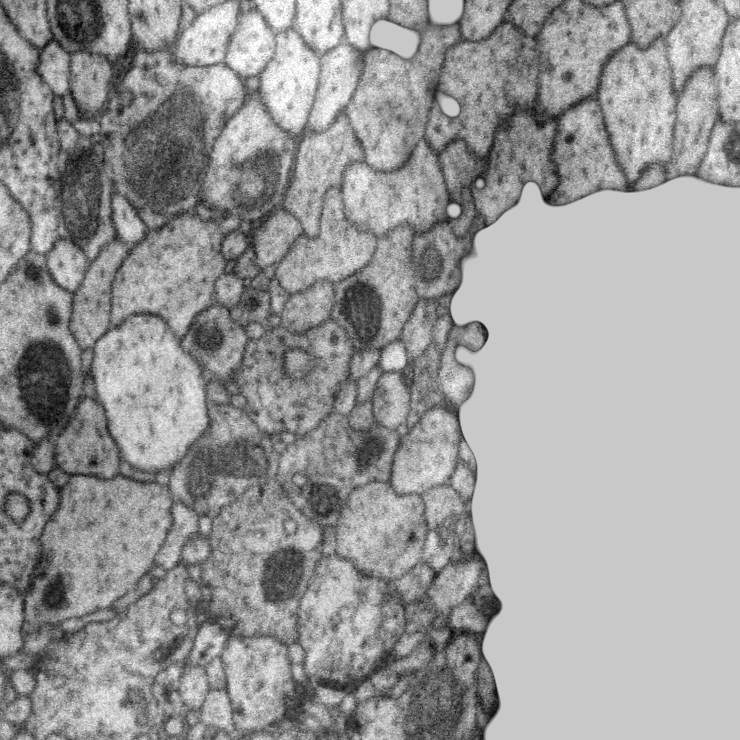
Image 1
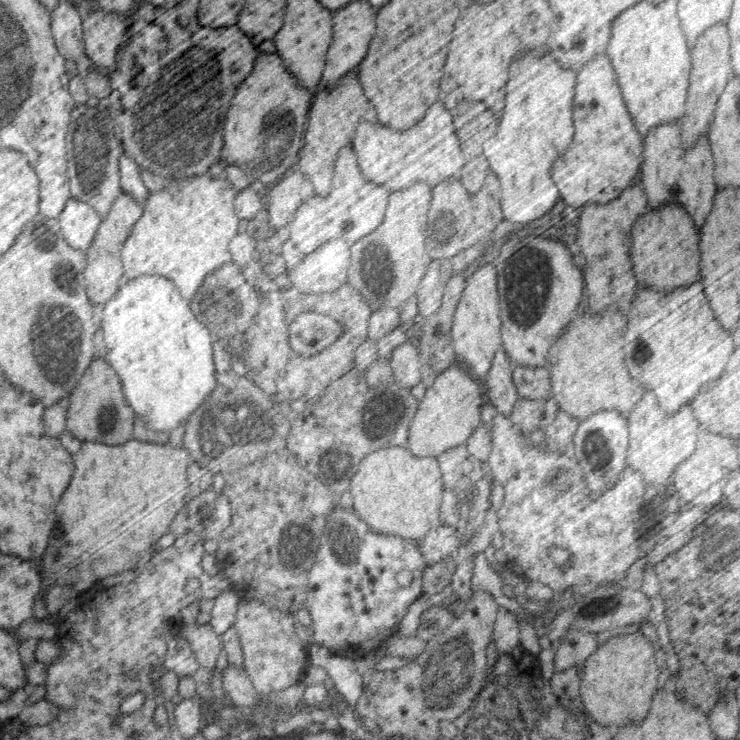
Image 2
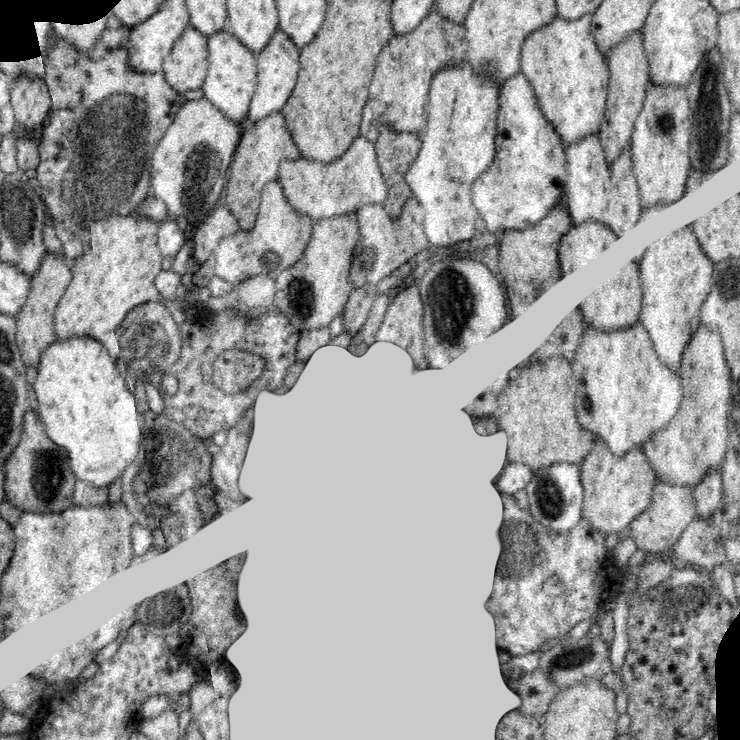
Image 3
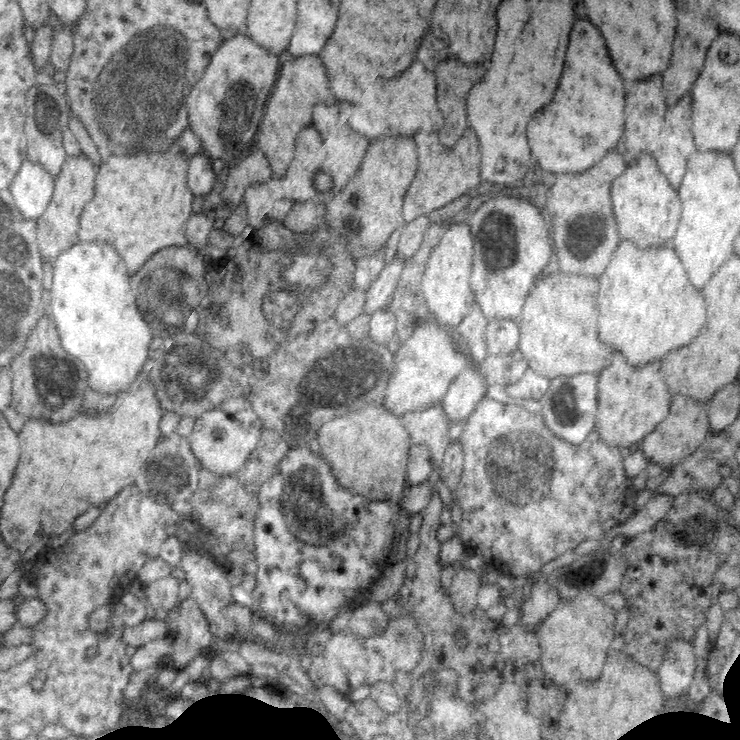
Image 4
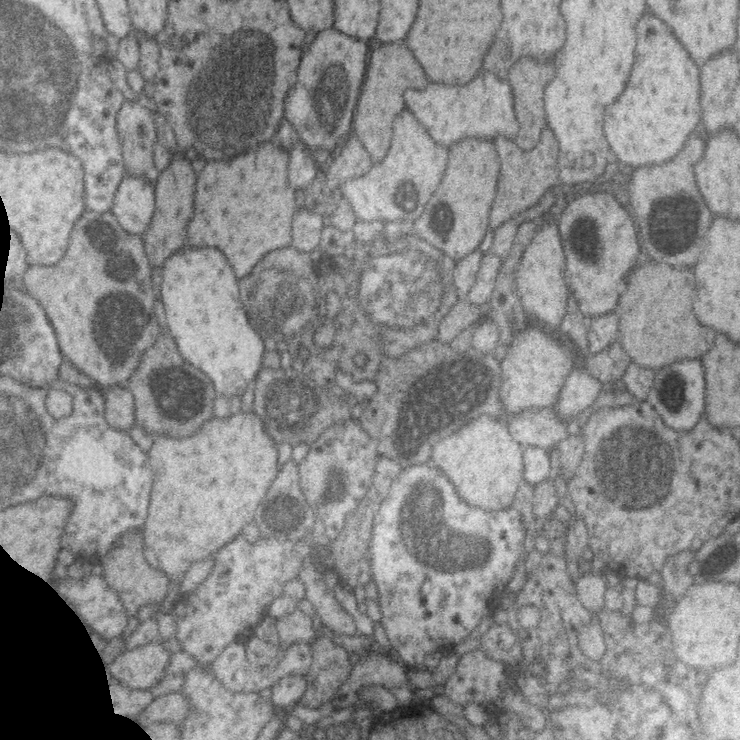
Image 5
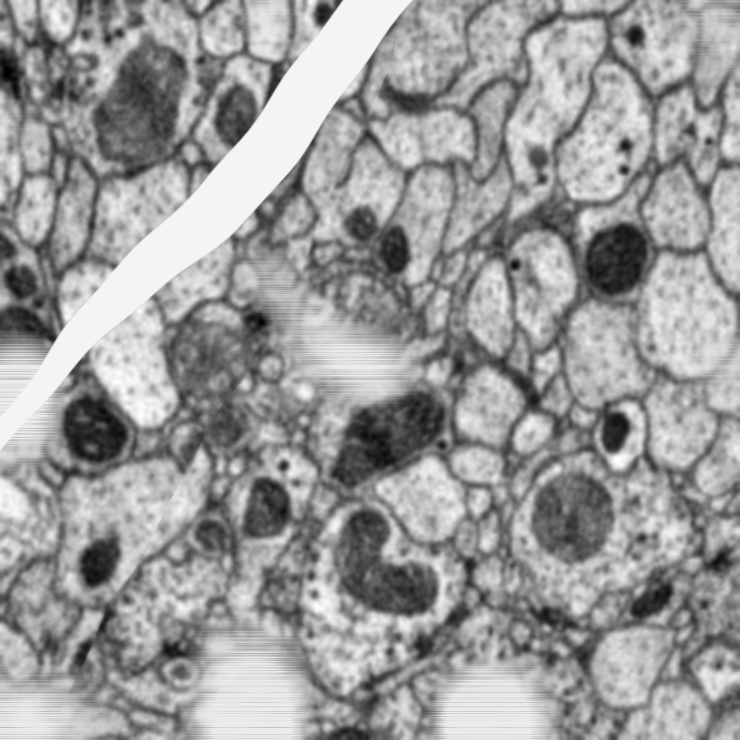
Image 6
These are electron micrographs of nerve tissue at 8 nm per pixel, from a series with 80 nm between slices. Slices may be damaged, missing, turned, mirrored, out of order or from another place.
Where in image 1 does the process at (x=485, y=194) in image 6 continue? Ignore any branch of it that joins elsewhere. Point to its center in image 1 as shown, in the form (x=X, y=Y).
(x=443, y=262)

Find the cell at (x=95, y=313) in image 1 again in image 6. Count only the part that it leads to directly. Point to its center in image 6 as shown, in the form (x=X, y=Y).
(x=73, y=227)

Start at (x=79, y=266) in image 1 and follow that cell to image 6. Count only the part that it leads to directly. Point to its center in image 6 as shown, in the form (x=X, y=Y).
(x=36, y=210)

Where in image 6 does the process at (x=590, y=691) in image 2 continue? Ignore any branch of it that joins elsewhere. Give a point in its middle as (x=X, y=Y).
(x=626, y=664)

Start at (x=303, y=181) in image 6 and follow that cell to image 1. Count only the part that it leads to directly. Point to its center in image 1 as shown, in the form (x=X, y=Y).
(x=321, y=160)

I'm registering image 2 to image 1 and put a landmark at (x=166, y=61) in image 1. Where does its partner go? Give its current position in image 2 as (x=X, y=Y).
(x=178, y=30)

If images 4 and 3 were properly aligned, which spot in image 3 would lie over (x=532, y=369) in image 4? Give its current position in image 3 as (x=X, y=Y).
(x=515, y=451)

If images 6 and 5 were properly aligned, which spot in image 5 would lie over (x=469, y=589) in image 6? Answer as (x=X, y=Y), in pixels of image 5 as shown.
(x=533, y=544)

